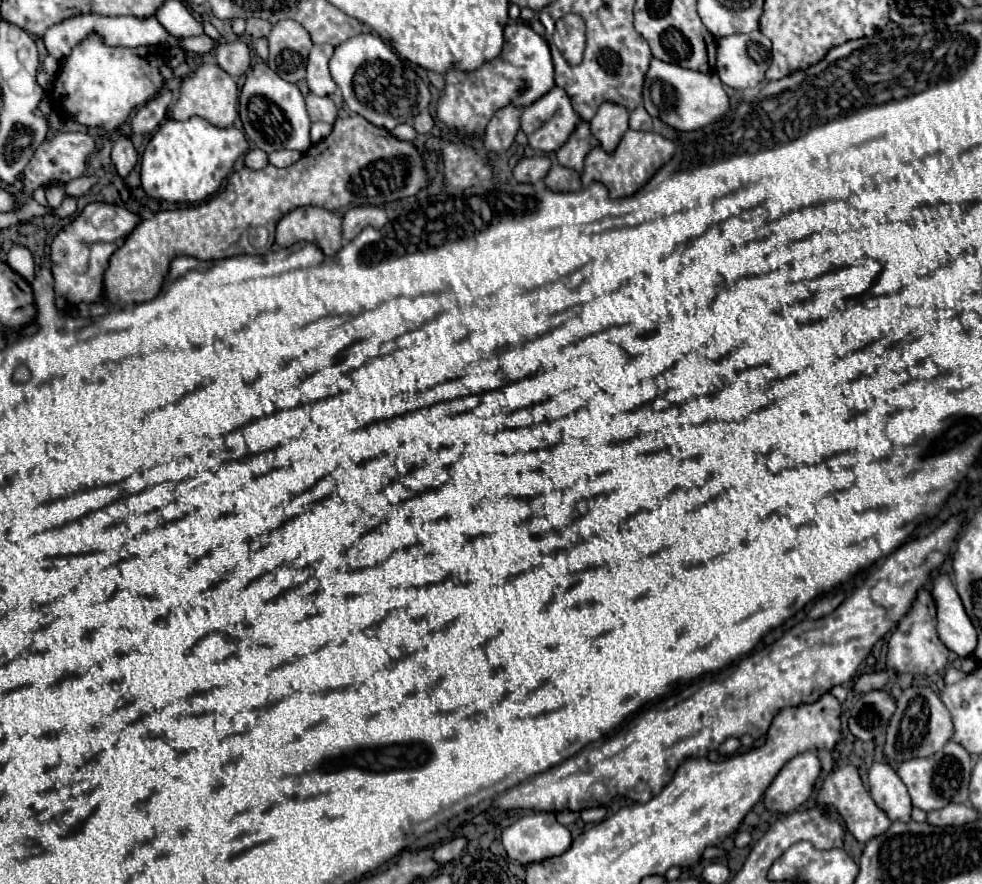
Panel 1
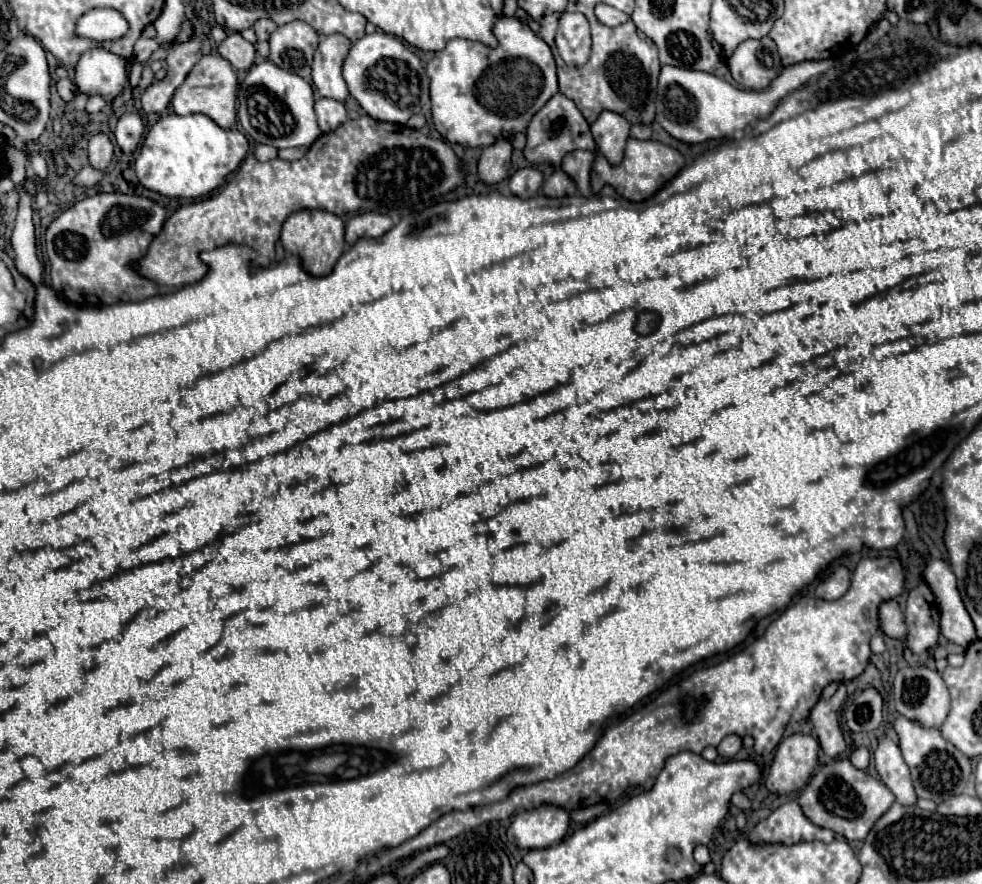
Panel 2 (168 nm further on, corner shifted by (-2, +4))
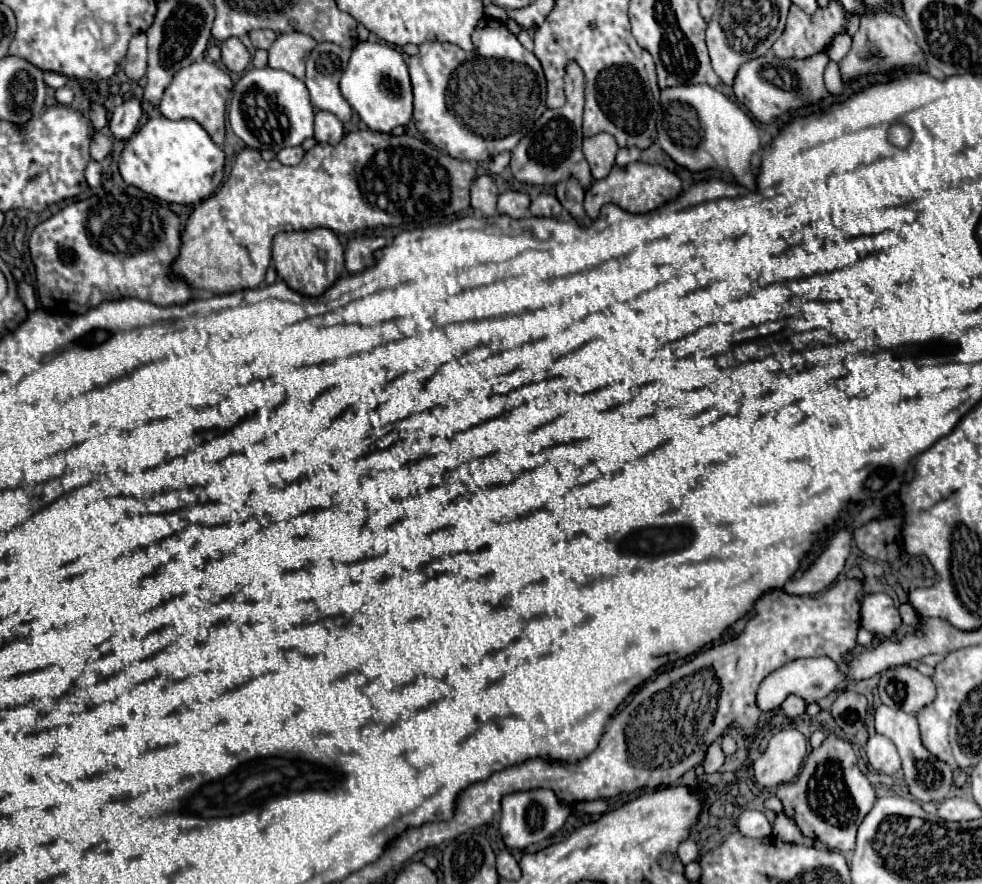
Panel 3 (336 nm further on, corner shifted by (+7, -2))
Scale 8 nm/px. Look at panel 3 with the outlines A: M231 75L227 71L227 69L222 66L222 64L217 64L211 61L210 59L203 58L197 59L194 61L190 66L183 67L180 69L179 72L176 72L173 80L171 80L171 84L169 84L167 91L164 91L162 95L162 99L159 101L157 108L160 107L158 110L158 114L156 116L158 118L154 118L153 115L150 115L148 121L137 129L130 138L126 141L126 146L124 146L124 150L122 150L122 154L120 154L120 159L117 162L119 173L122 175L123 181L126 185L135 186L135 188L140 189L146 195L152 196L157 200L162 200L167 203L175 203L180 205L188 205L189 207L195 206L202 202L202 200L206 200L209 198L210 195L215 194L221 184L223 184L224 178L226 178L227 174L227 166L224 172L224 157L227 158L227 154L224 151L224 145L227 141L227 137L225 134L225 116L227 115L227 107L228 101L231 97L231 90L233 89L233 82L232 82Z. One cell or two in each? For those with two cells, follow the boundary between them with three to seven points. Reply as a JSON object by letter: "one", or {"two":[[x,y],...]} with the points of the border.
{"A":{"two":[[158,114],[163,114],[170,119],[193,119],[216,144],[223,147]]}}

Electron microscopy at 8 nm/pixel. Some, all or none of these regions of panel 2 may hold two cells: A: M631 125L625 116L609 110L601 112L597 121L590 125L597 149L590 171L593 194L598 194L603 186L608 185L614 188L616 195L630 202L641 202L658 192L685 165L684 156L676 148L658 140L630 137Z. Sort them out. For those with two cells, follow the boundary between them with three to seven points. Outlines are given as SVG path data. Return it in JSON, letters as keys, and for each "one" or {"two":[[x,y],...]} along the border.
{"A":{"two":[[630,137],[625,143],[623,157],[614,165],[599,152],[597,153]]}}

